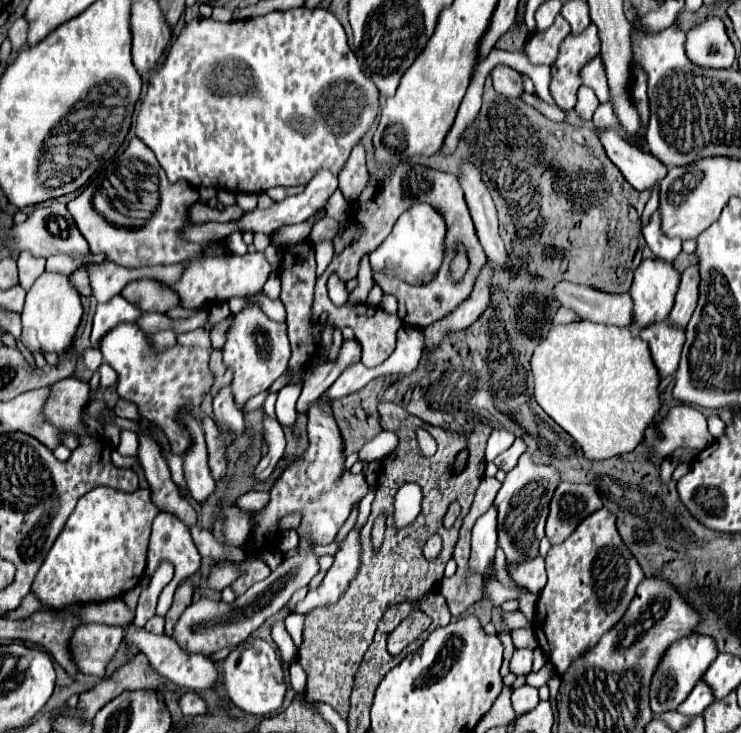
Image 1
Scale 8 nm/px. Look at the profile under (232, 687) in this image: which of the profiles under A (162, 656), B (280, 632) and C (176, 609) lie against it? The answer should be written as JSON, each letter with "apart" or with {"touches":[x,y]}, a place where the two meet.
{"A":{"touches":[219,674]},"B":{"touches":[278,656]},"C":"apart"}

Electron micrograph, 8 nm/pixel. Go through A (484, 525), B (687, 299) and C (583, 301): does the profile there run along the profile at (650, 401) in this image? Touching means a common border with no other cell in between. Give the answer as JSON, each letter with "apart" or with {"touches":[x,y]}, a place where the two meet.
{"A":"apart","B":"apart","C":{"touches":[605,324]}}

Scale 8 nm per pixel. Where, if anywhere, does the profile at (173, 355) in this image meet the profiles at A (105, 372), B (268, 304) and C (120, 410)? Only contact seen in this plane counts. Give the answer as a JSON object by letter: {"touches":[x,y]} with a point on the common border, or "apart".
{"A":{"touches":[113,369]},"B":"apart","C":{"touches":[134,404]}}

